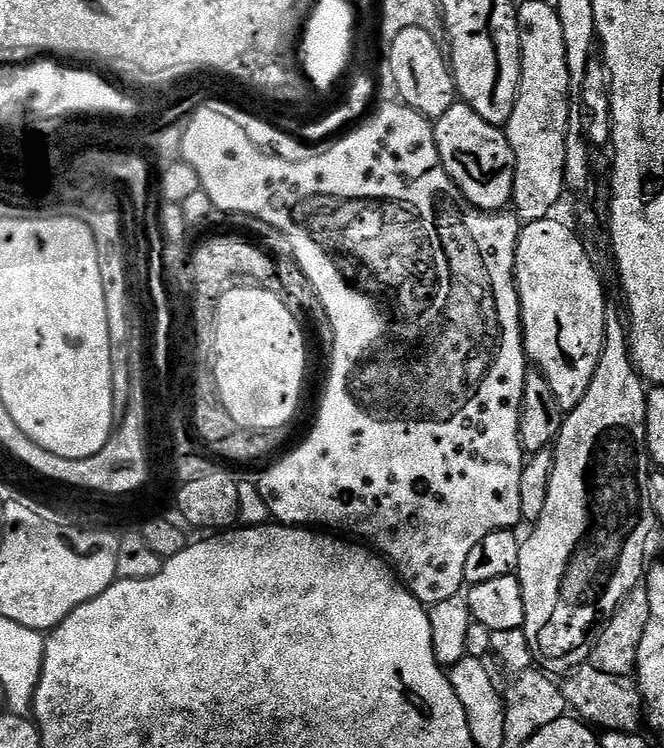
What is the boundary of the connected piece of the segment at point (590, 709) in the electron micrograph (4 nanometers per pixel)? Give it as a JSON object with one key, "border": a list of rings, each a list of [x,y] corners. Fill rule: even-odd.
{"border":[[[589,662],[567,673],[563,680],[559,685],[561,693],[565,696],[567,707],[579,719],[604,732],[641,731],[640,724],[642,728],[646,720],[646,705],[644,695],[640,693],[637,681],[632,676],[602,674],[602,670],[594,670]]]}

